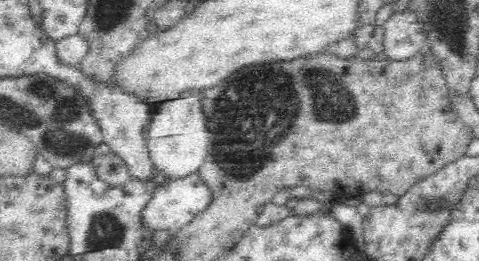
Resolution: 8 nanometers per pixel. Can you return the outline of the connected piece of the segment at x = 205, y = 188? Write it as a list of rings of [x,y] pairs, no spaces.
[[[197,170],[179,178],[166,178],[165,182],[155,189],[151,200],[141,212],[141,217],[143,217],[143,223],[151,229],[176,232],[207,209],[211,200],[213,200],[213,191]]]

